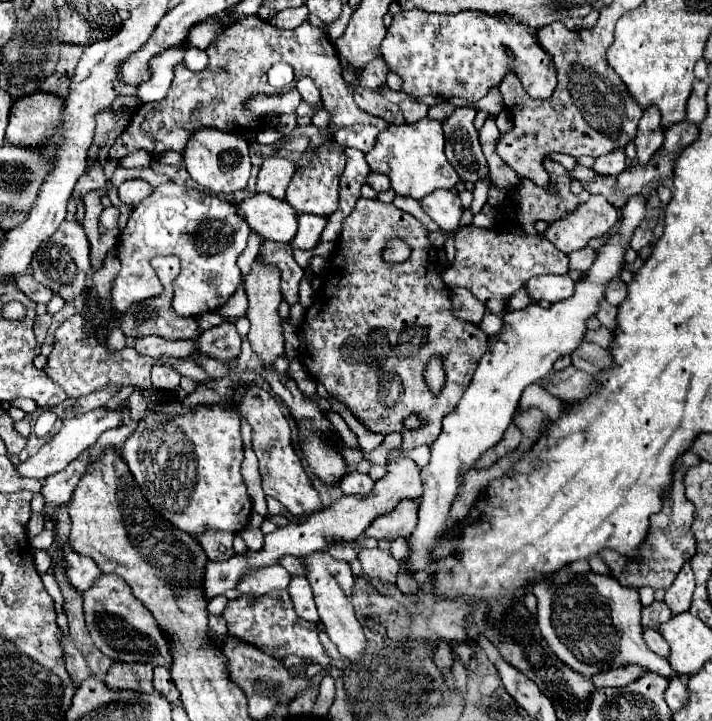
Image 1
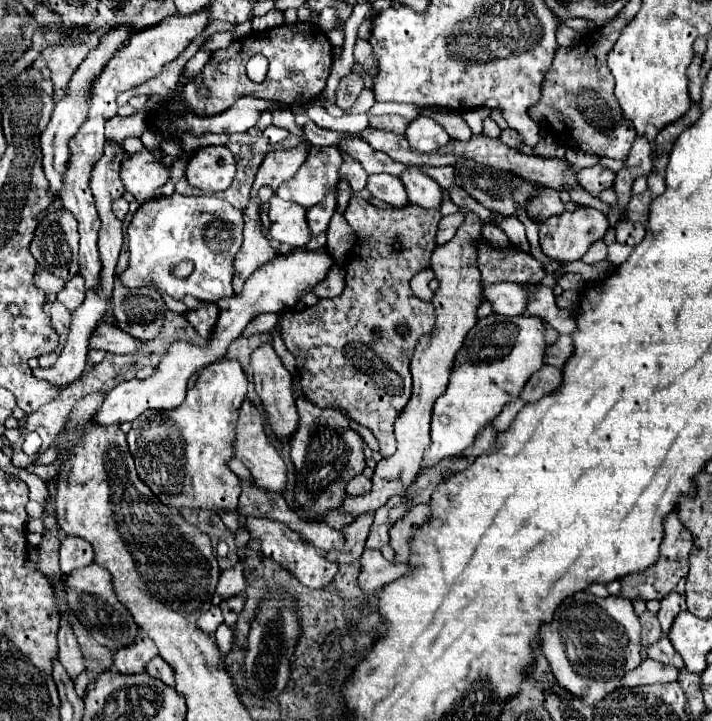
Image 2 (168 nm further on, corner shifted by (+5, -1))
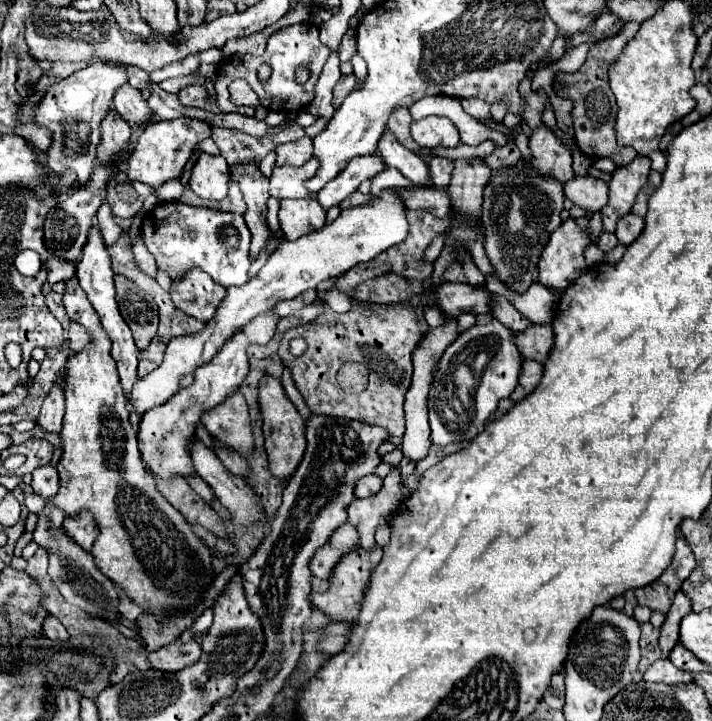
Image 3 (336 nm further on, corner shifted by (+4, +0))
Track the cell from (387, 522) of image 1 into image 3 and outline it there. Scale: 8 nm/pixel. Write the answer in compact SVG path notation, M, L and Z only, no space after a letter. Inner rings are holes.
M342 524L342 528L338 528L338 532L334 532L334 536L330 536L330 540L314 554L314 560L310 562L312 574L318 578L330 578L334 566L338 566L346 554L356 550L358 544L358 530L352 524Z

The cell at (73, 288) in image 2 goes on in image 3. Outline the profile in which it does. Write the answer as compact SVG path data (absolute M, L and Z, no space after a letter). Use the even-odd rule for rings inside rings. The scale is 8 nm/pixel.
M70 278L66 282L66 294L62 300L68 318L82 324L88 330L92 342L82 352L68 358L68 376L64 388L66 414L60 432L62 458L56 464L60 474L60 490L52 498L52 504L60 508L68 518L76 518L84 510L94 516L100 530L92 548L96 566L104 572L104 576L118 584L126 592L126 596L146 614L152 614L158 622L164 622L172 610L190 612L204 600L206 590L216 578L216 572L212 568L216 550L194 534L188 520L158 492L156 480L144 468L136 444L136 432L128 420L130 412L126 406L126 396L118 382L116 364L110 356L110 340L106 332L102 332L98 314L94 312L76 278Z

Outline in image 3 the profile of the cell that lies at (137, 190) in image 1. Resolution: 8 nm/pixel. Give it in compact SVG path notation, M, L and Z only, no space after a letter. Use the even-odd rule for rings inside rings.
M180 116L176 120L166 120L166 122L160 120L152 126L146 126L134 140L134 148L128 158L128 172L126 172L128 178L130 178L130 164L134 164L130 180L138 180L146 184L148 188L158 190L168 180L180 178L184 164L188 162L196 144L208 138L210 134L212 134L212 124L208 120L198 120L198 118L188 118L188 116Z

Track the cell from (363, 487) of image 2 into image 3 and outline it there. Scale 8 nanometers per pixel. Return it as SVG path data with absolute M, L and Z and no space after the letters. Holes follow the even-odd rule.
M368 474L364 478L360 478L356 482L356 488L354 488L354 496L356 498L366 498L366 496L372 496L374 492L378 492L378 488L382 486L382 478L374 476L374 474Z

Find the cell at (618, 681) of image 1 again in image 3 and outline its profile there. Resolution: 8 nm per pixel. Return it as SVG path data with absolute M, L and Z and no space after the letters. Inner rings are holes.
M660 658L654 664L650 664L650 668L644 672L642 676L644 682L664 682L664 684L682 684L682 682L690 682L692 676L690 672L684 672L680 668L676 668L668 658Z

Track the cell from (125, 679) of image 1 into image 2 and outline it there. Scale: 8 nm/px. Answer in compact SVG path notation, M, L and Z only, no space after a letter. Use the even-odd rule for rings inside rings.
M137 637L137 641L125 649L119 649L115 653L115 665L119 673L133 675L133 673L143 673L145 665L151 657L157 655L157 645L149 641L149 637Z

